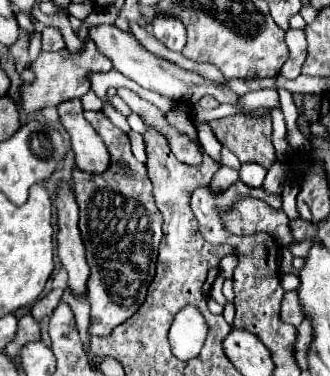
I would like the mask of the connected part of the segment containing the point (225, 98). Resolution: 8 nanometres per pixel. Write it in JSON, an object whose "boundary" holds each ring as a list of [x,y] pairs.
{"boundary":[[[96,26],[90,30],[88,38],[92,38],[96,42],[96,46],[100,46],[100,50],[104,50],[104,54],[108,54],[108,58],[112,58],[114,69],[130,80],[138,82],[142,88],[156,90],[164,96],[174,98],[176,102],[186,101],[190,106],[196,106],[202,96],[212,96],[220,104],[226,102],[232,106],[238,106],[238,102],[240,102],[240,96],[236,92],[232,92],[226,84],[208,80],[208,78],[200,76],[198,72],[184,70],[166,58],[158,58],[156,54],[152,54],[144,46],[140,46],[140,42],[132,34],[122,32],[116,26]]]}

